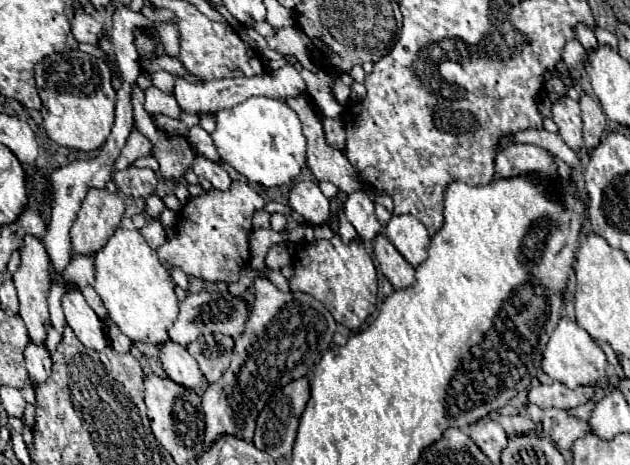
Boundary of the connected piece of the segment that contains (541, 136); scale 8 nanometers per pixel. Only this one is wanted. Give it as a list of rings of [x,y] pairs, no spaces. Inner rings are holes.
[[[523,130],[523,132],[517,132],[513,136],[515,142],[521,142],[521,144],[535,144],[535,146],[541,146],[545,148],[547,152],[551,152],[553,156],[561,158],[565,164],[569,164],[571,168],[575,168],[577,164],[577,156],[575,152],[563,142],[563,138],[559,134],[551,134],[547,130]]]

